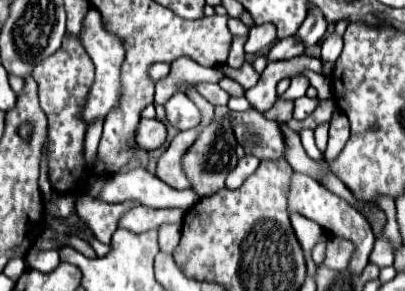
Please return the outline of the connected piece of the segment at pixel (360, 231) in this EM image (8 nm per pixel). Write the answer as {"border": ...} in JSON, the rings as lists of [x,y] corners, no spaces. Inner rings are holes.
{"border":[[[295,173],[293,175],[293,185],[291,185],[291,191],[289,191],[289,211],[297,211],[303,217],[319,223],[331,237],[349,239],[355,245],[355,251],[353,251],[353,257],[349,261],[347,271],[353,273],[353,275],[359,275],[361,269],[365,269],[365,265],[369,263],[369,253],[373,249],[375,235],[371,231],[369,221],[365,221],[363,215],[359,215],[359,211],[353,205],[349,205],[345,199],[341,199],[335,193],[331,193],[329,189],[325,189],[315,179],[311,179],[307,175]]]}

